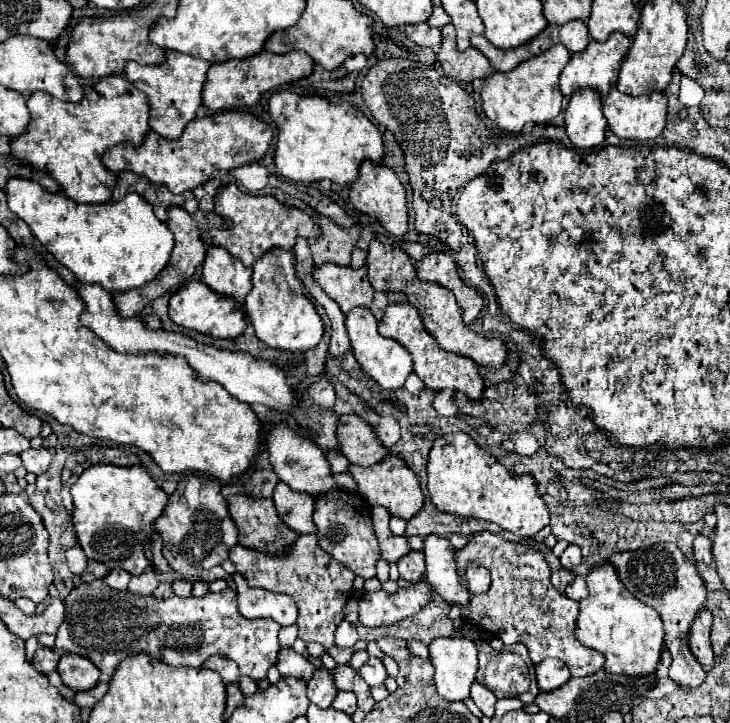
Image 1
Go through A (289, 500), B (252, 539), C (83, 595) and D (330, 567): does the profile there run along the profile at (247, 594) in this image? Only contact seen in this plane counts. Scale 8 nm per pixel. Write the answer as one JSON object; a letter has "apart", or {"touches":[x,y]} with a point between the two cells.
{"A":"apart","B":"apart","C":{"touches":[254,618]},"D":{"touches":[272,591]}}

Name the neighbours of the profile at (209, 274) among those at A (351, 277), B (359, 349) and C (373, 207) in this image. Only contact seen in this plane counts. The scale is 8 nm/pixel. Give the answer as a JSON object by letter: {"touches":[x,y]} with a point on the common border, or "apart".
{"A":"apart","B":"apart","C":"apart"}

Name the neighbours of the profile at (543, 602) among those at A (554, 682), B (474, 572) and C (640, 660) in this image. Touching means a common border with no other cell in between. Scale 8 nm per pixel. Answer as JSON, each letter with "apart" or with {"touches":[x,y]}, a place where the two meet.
{"A":{"touches":[558,659]},"B":{"touches":[467,581]},"C":{"touches":[582,643]}}

